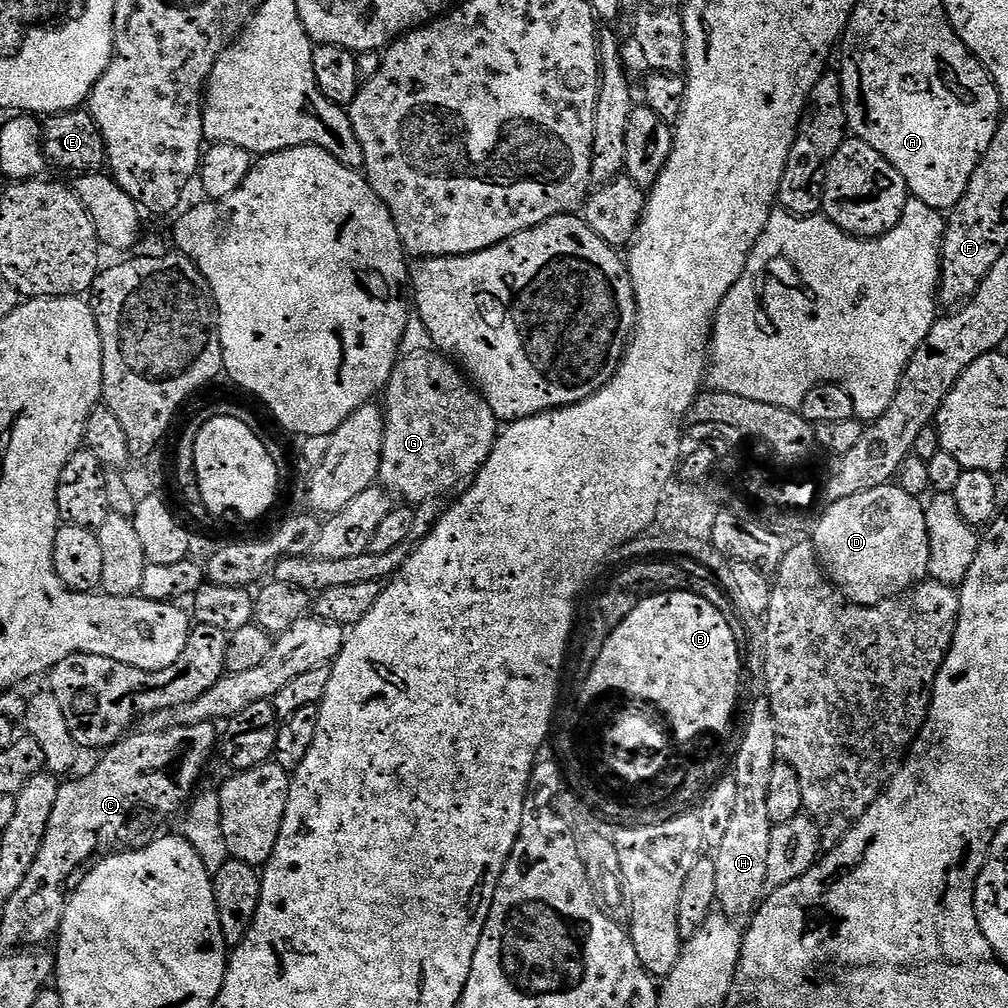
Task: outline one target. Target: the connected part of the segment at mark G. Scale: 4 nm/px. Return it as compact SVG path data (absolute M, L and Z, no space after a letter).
M435 351L405 355L388 379L383 396L384 441L379 483L393 497L401 496L409 500L412 506L435 501L435 496L450 491L455 484L463 485L479 472L490 450L496 445L498 421L494 410L490 410L484 397L466 379L465 373L451 359Z

